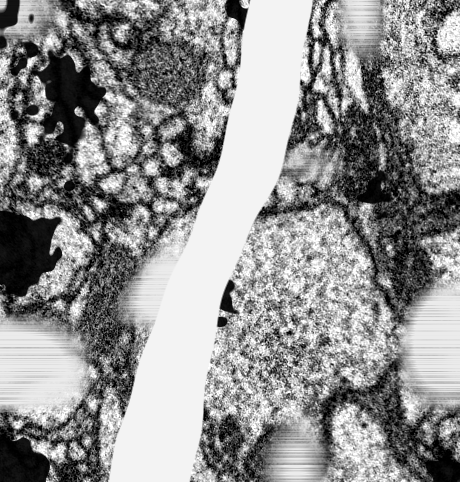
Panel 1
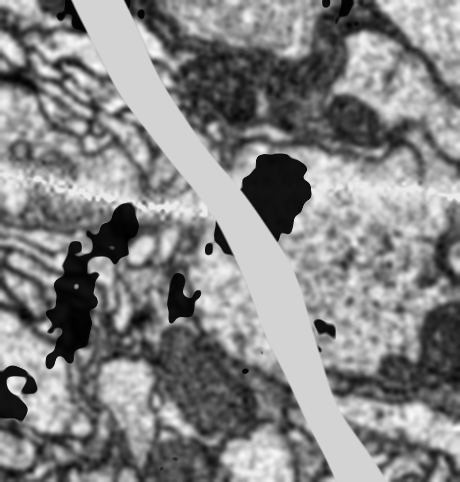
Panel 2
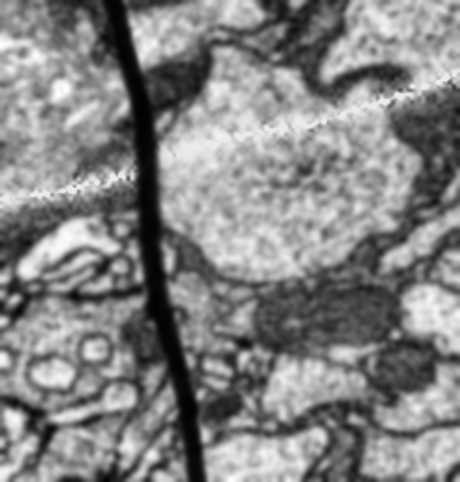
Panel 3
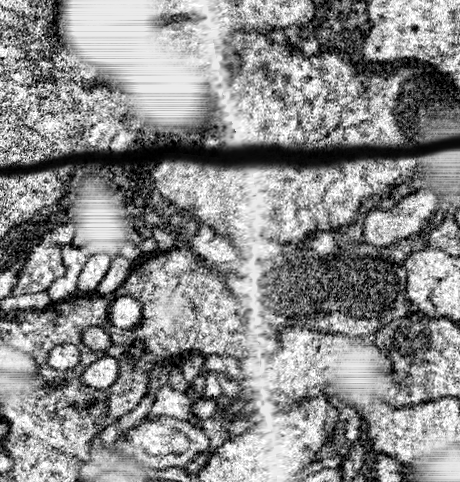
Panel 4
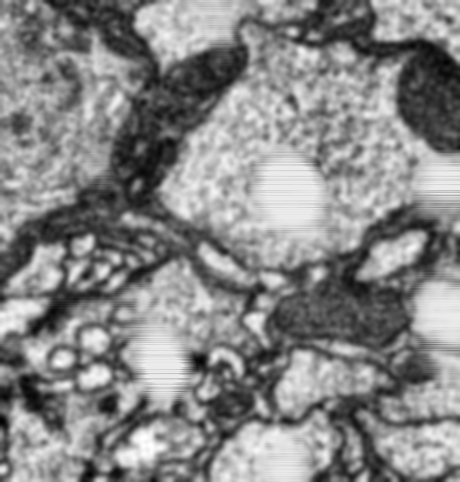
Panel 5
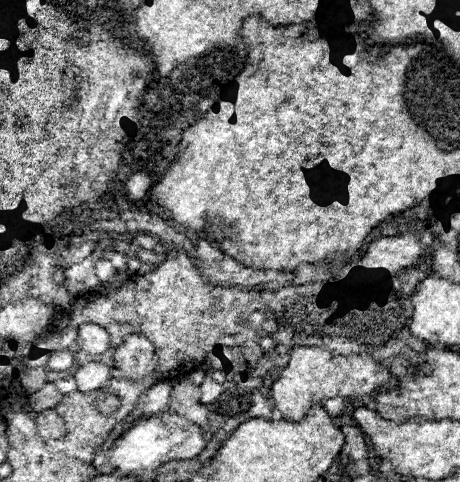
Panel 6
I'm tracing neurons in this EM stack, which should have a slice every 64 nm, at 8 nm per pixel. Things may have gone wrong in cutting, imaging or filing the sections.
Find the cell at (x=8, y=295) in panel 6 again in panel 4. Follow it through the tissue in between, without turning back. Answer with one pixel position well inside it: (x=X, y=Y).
(x=44, y=264)

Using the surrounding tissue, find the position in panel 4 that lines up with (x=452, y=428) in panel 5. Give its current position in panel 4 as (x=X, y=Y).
(x=449, y=406)

